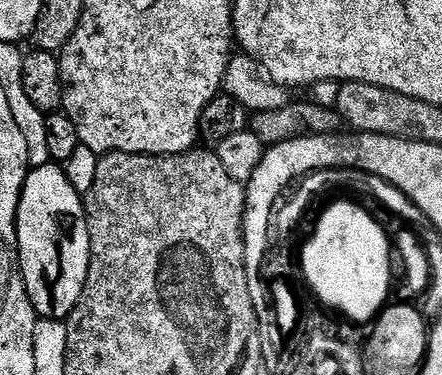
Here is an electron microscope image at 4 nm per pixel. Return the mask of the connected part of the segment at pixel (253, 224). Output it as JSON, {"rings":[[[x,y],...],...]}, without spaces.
{"rings":[[[339,130],[332,134],[316,134],[304,138],[292,138],[288,142],[271,144],[262,153],[262,161],[256,166],[252,178],[246,181],[246,208],[249,211],[243,224],[250,232],[250,240],[254,246],[254,258],[265,261],[268,256],[270,235],[267,233],[265,213],[272,206],[274,196],[278,196],[278,188],[290,180],[290,176],[298,176],[298,172],[306,172],[306,168],[326,168],[326,164],[354,164],[360,166],[360,148],[362,148],[362,132]]]}

